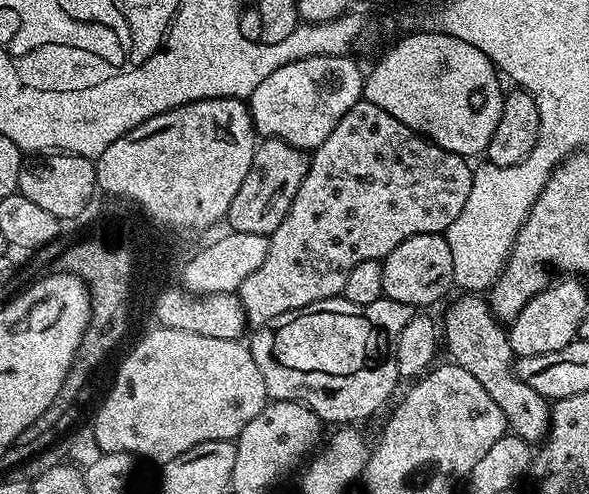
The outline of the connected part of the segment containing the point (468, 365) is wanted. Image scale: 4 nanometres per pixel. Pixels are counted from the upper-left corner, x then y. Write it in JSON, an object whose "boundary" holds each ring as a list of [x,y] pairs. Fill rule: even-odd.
{"boundary":[[[474,292],[458,297],[462,298],[456,299],[447,308],[446,315],[440,318],[440,334],[444,339],[445,353],[446,350],[450,353],[449,361],[480,380],[484,392],[488,392],[496,408],[504,412],[507,427],[513,434],[531,444],[545,443],[550,432],[551,403],[516,376],[516,355],[510,347],[507,327],[495,317],[485,297]]]}

